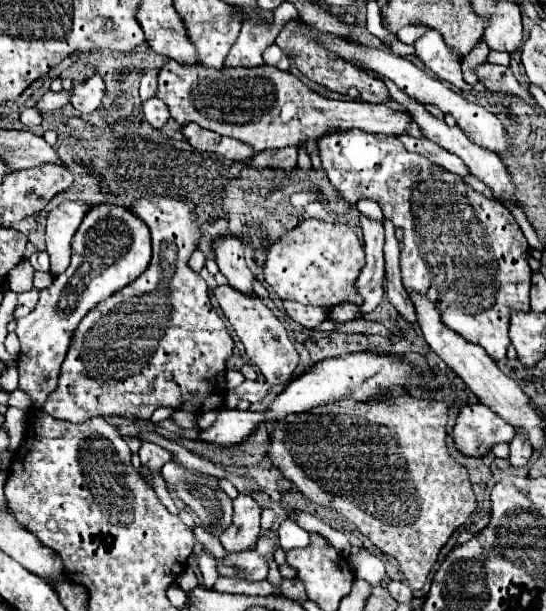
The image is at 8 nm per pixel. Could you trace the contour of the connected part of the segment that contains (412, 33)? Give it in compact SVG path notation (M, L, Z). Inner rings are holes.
M408 25L401 28L396 36L406 44L413 44L424 32L428 32L428 30L430 30L428 26Z

